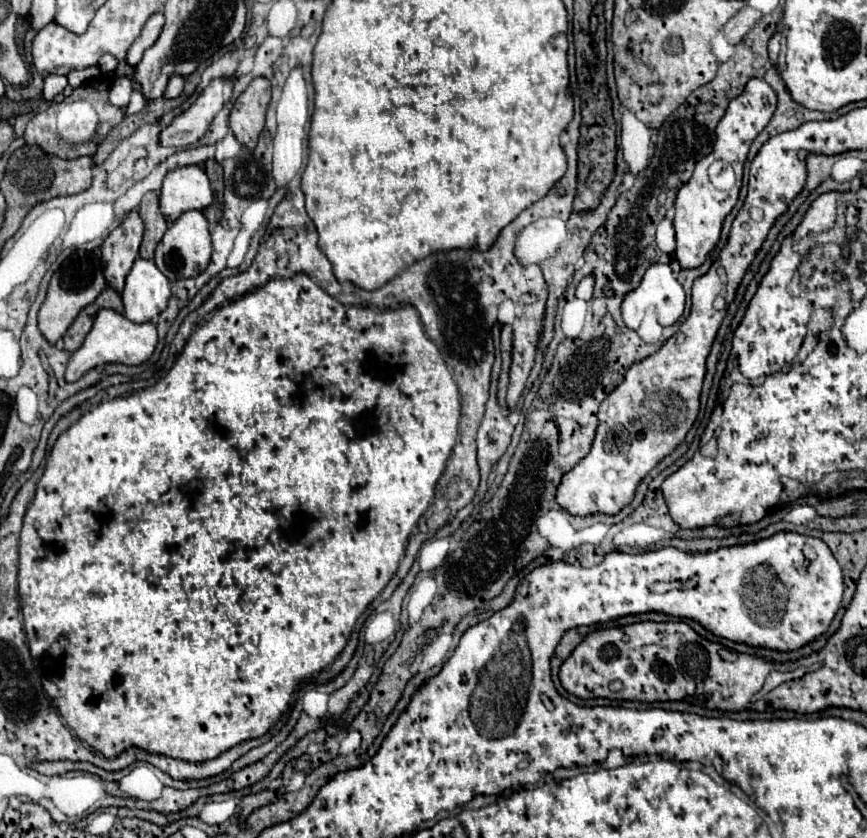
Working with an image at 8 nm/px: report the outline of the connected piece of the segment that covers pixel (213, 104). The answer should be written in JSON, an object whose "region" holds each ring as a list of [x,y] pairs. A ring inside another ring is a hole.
{"region":[[[220,76],[212,80],[198,100],[160,134],[160,142],[164,146],[190,146],[198,142],[208,132],[214,116],[232,98],[234,84],[234,76]]]}

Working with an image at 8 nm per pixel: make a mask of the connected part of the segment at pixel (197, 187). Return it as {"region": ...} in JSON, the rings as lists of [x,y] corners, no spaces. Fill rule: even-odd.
{"region":[[[186,166],[172,170],[164,178],[160,212],[166,222],[176,222],[188,210],[204,210],[212,204],[212,190],[204,168]]]}

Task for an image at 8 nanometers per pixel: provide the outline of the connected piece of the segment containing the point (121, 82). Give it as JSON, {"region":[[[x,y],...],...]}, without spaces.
{"region":[[[114,78],[112,88],[110,88],[110,102],[118,108],[128,106],[130,94],[132,94],[132,82],[128,78]]]}

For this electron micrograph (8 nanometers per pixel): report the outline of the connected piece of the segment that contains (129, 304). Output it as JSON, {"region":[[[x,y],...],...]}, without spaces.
{"region":[[[138,258],[126,278],[122,292],[124,316],[130,322],[158,322],[160,312],[166,310],[170,298],[168,278],[154,266],[152,260]]]}

